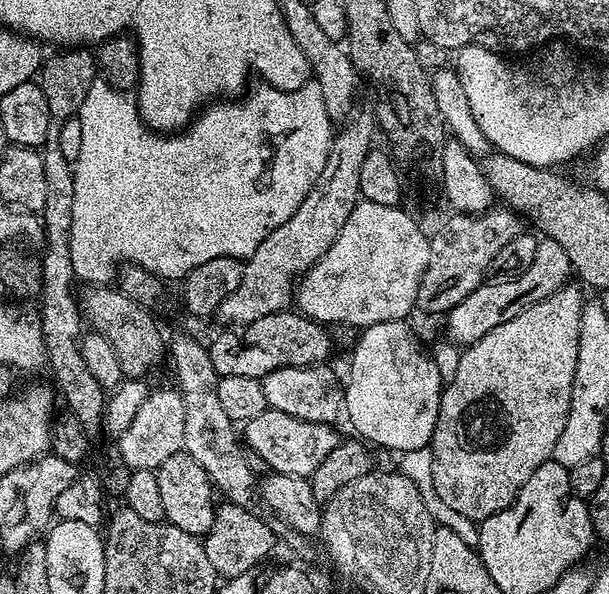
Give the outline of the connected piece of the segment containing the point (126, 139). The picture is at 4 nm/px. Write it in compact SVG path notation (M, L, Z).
M103 78L94 80L78 113L78 118L82 122L82 151L71 165L74 178L74 208L73 230L70 232L70 258L73 260L77 281L88 280L84 282L92 286L111 285L117 279L118 266L123 264L137 264L168 282L179 281L186 274L190 274L194 266L202 266L202 262L210 262L210 258L219 256L247 258L254 255L265 238L274 230L278 230L282 222L291 218L294 210L302 206L306 194L310 194L314 182L318 182L318 174L322 174L326 166L334 135L334 121L326 110L326 102L322 102L322 90L315 82L301 84L300 87L289 92L265 82L257 85L257 88L252 93L249 91L243 99L228 98L223 102L207 105L179 134L161 134L149 128L141 120L140 107L136 104L135 95L112 87Z

